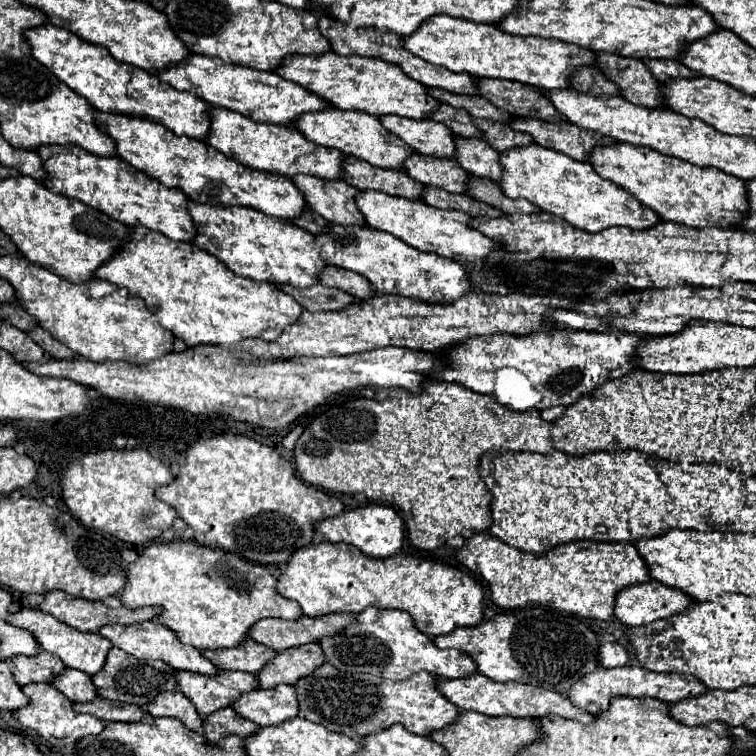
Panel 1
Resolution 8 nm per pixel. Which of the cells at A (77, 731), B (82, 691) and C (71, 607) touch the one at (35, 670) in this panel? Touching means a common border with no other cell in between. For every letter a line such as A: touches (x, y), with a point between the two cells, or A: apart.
A: touches (35, 682)
B: touches (56, 674)
C: apart

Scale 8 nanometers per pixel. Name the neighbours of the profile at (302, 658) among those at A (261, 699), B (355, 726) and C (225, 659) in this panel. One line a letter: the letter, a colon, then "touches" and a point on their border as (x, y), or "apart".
A: touches (275, 685)
B: touches (308, 674)
C: touches (265, 663)

